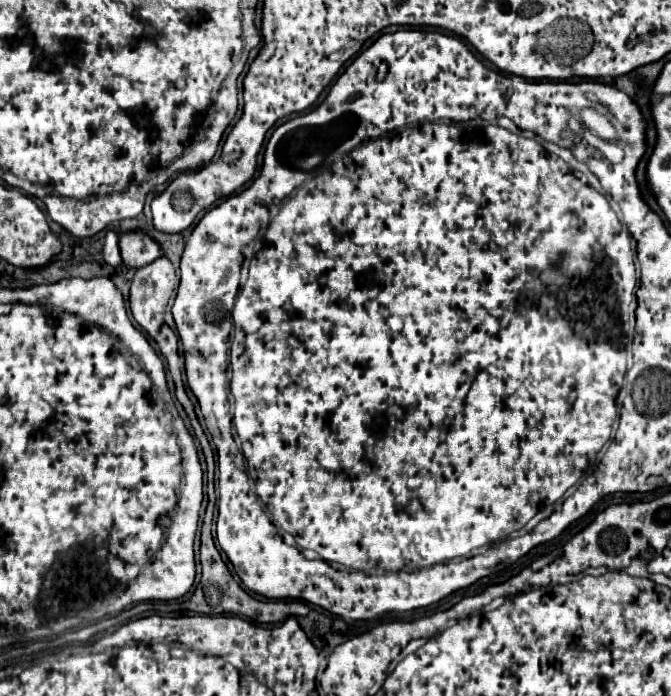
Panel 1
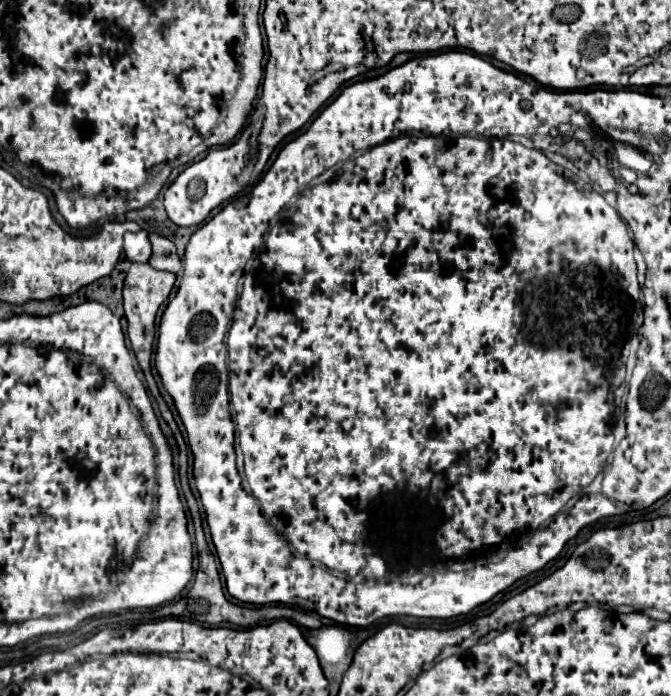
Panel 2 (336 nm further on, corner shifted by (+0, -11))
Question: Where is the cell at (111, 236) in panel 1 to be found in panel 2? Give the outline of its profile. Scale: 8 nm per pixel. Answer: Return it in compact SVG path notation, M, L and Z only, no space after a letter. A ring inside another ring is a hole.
M146 231L124 235L124 253L130 263L148 263L150 259L150 241Z

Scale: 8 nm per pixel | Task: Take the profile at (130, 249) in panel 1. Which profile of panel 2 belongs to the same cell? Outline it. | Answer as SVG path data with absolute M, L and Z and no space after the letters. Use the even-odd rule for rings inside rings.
M150 233L148 239L152 243L152 259L148 261L148 265L154 269L178 273L180 271L180 257L176 253L174 243L162 235L156 235L156 233Z

